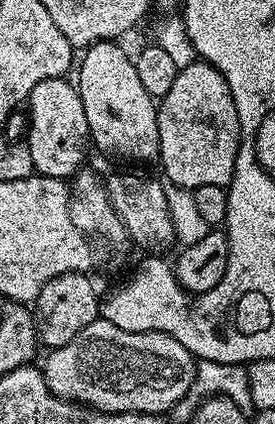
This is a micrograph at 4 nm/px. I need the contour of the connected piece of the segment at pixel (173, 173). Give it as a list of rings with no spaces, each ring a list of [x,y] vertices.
[[[198,58],[194,63],[179,68],[176,82],[172,82],[172,90],[160,97],[157,105],[159,122],[159,152],[157,159],[162,162],[166,171],[165,179],[171,185],[189,190],[200,186],[220,186],[226,188],[234,177],[236,154],[242,141],[240,134],[240,118],[236,114],[236,102],[232,98],[232,90],[220,74],[205,60]]]

